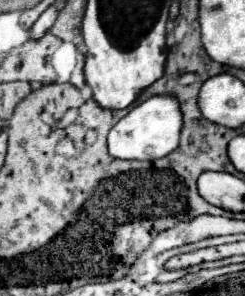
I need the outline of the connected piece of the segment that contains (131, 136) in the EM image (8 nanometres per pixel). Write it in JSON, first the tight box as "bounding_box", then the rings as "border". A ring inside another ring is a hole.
{"bounding_box":[108,96,182,160],"border":[[[152,96],[132,108],[108,134],[108,154],[120,160],[158,160],[178,148],[182,128],[180,104],[172,96]]]}

